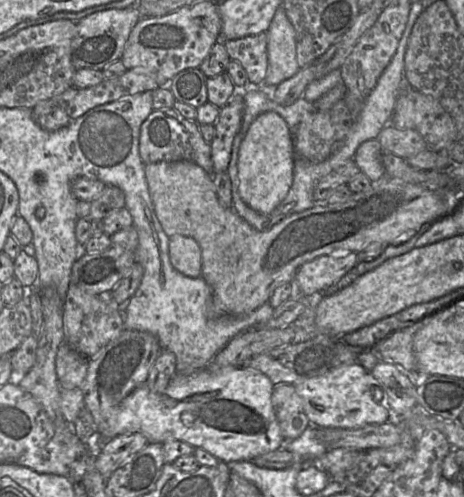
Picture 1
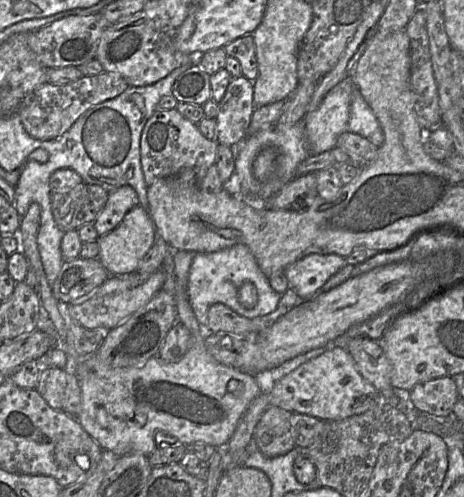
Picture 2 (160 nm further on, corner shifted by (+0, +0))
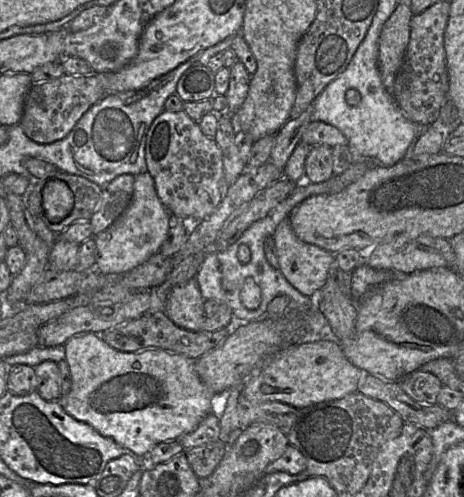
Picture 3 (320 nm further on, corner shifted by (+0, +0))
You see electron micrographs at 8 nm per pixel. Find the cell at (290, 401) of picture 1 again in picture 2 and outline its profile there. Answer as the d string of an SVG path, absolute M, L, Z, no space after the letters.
M271 406L263 413L253 433L253 439L263 455L274 458L296 447L290 424L291 415L291 412L277 406Z

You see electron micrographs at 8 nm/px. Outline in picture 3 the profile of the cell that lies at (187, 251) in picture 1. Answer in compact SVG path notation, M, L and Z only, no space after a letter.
M79 333L65 343L65 360L70 368L72 385L69 393L58 400L64 410L79 422L113 439L137 458L143 457L161 442L179 440L194 431L212 413L211 397L194 369L194 360L161 348L122 352L108 345L100 335Z

